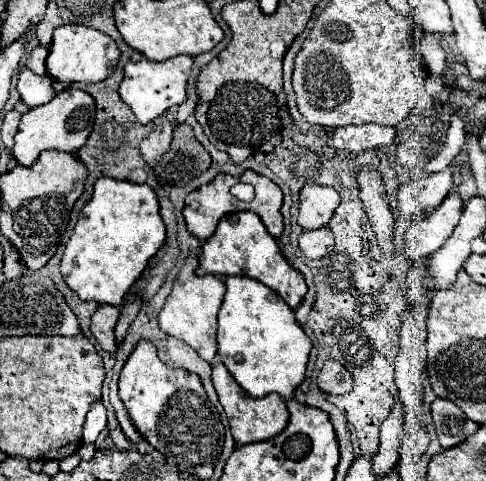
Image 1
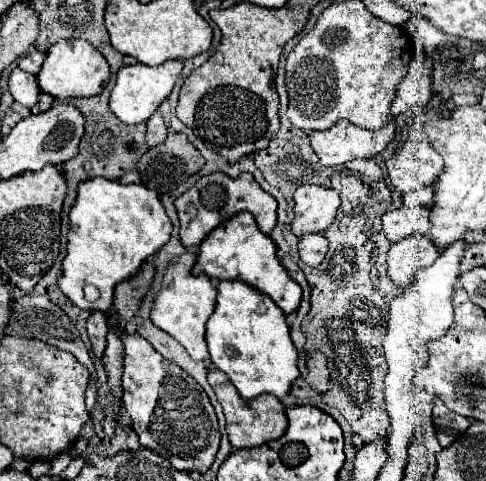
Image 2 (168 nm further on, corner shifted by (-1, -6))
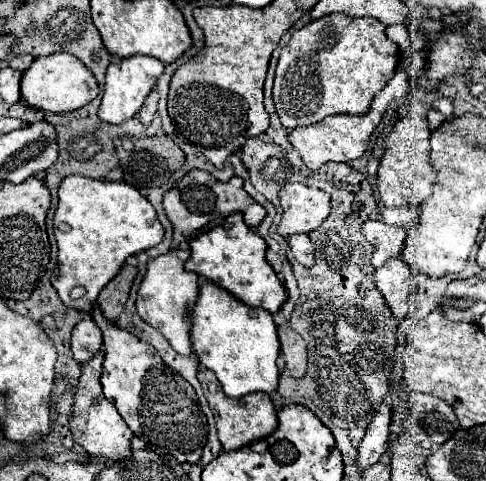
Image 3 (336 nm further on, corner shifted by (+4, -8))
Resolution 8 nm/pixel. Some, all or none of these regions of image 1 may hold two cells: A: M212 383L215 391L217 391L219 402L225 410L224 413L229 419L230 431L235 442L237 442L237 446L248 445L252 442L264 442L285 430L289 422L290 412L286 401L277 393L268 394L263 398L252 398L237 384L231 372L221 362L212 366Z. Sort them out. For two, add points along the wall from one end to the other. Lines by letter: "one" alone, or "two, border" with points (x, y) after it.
A: one

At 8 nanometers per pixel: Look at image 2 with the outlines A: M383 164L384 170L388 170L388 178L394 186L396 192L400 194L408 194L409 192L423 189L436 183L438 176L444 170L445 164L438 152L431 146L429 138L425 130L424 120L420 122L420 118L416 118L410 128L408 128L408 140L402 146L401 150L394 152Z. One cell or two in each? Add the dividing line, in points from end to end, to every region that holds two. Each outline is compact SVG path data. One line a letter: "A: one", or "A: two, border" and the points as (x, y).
A: one

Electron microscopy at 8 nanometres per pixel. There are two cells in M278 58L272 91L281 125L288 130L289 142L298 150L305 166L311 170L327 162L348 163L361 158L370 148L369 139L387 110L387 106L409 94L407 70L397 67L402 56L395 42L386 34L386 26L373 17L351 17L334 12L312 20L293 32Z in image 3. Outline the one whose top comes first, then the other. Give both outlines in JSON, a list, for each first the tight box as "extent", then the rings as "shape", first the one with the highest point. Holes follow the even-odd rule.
[{"extent":[272,12,402,131],"shape":[[[334,12],[312,20],[293,32],[278,58],[272,91],[281,125],[291,131],[321,122],[327,116],[363,116],[373,98],[393,78],[402,56],[386,34],[386,26],[373,17],[351,17]]]},{"extent":[288,67,412,170],"shape":[[[400,67],[396,68],[393,78],[385,85],[385,88],[377,92],[369,112],[366,112],[363,116],[336,114],[327,116],[321,122],[311,124],[310,126],[297,127],[288,131],[289,142],[298,150],[305,166],[311,170],[317,170],[324,167],[324,164],[327,162],[348,163],[361,158],[366,153],[365,151],[370,148],[370,136],[378,124],[380,124],[379,122],[381,122],[387,106],[393,100],[397,100],[397,98],[401,98],[401,96],[411,92],[411,86],[409,86],[411,77],[412,75],[409,75],[407,70]]]}]

